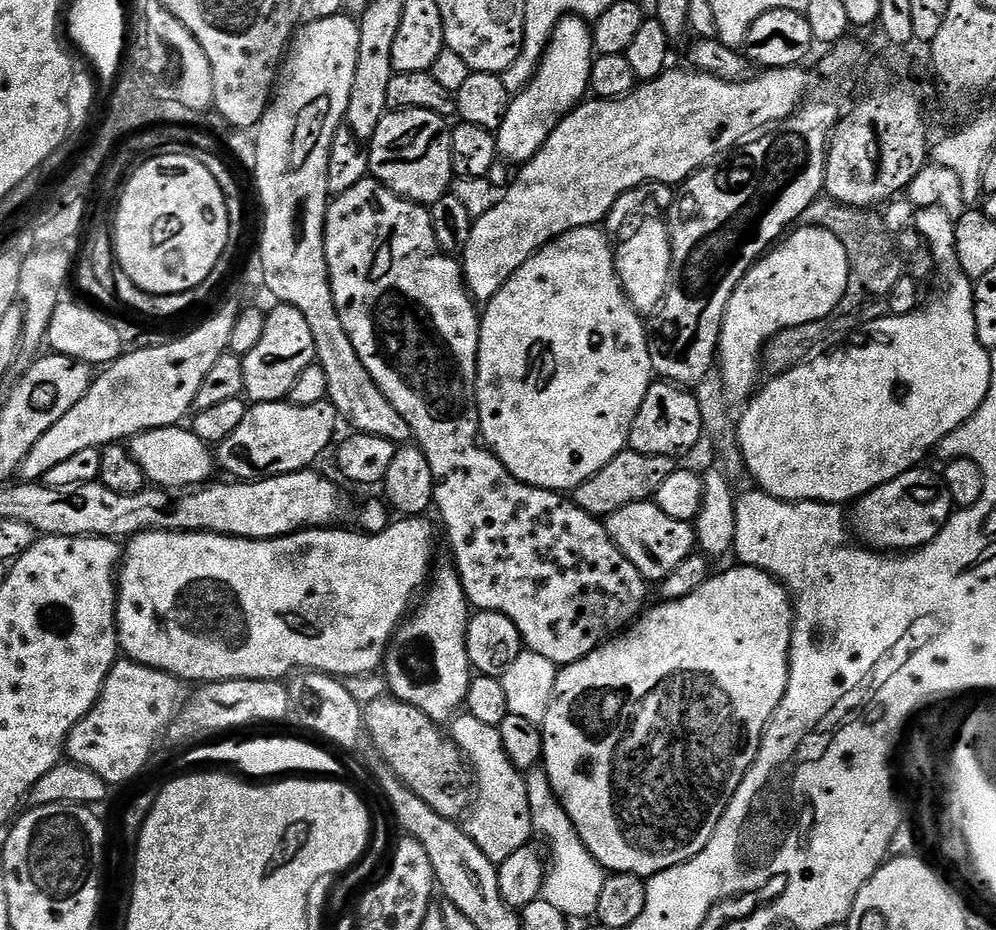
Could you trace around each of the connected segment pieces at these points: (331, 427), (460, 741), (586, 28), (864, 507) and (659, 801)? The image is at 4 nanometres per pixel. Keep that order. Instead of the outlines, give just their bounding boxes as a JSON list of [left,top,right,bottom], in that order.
[[214,400,338,481],[450,712,534,866],[495,16,594,166],[850,466,954,554],[542,567,794,878]]

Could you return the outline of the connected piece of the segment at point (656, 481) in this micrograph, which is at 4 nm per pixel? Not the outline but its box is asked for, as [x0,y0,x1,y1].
[570,450,677,518]

